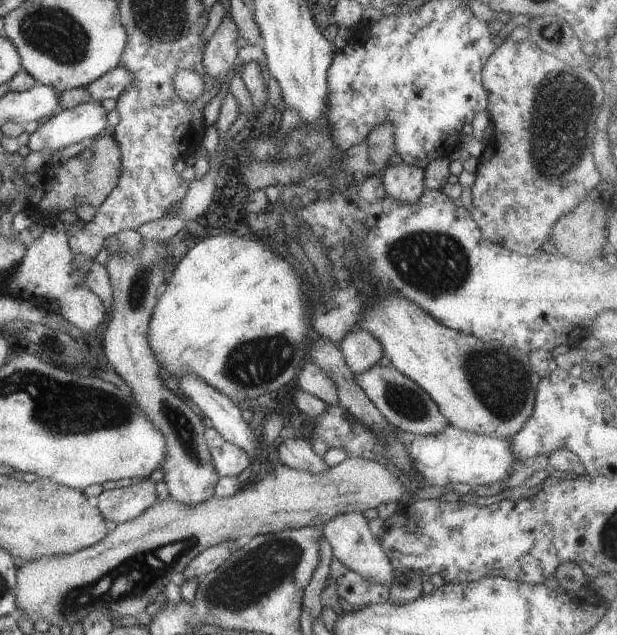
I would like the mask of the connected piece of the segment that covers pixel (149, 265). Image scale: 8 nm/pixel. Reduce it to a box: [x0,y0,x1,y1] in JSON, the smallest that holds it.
[101,239,219,506]

